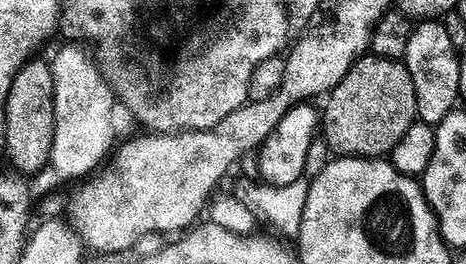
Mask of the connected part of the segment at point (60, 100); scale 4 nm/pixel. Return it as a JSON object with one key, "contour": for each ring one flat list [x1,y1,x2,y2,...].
{"contour":[[74,43,63,44,64,47,50,59,53,77,53,143,50,147,49,166,64,179,74,179,89,174,109,149,112,139,112,111,116,109,114,93,104,83,97,66,88,58,87,52,80,50]]}

